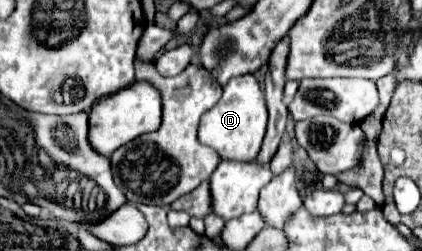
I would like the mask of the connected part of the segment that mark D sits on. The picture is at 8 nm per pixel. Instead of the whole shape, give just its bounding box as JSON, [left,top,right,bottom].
[199,76,267,162]

